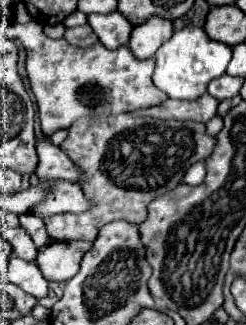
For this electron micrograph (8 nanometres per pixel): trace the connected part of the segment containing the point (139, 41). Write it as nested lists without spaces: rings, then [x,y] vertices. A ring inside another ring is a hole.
[[[155,16],[133,28],[129,48],[135,54],[135,58],[145,60],[151,58],[159,50],[159,46],[171,36],[173,36],[173,22]]]

